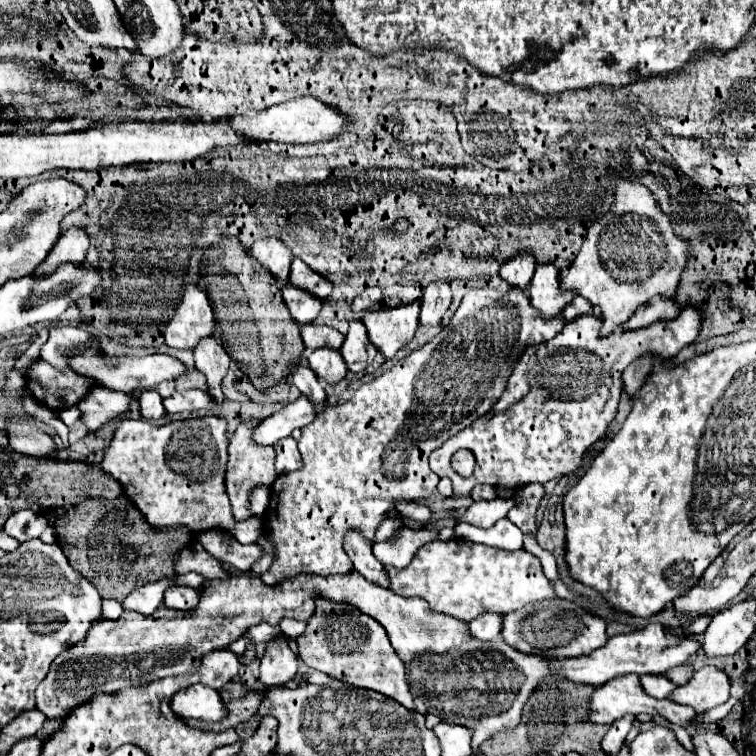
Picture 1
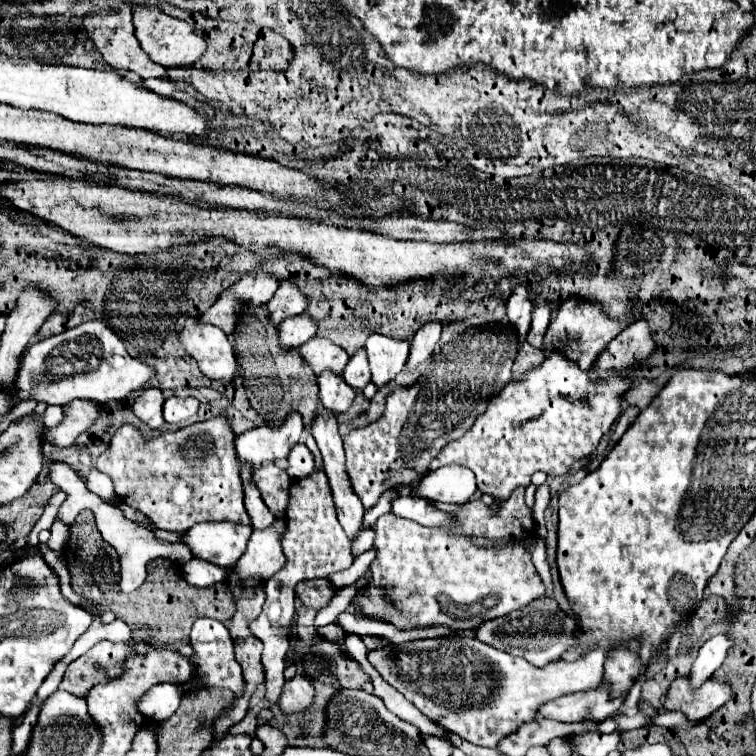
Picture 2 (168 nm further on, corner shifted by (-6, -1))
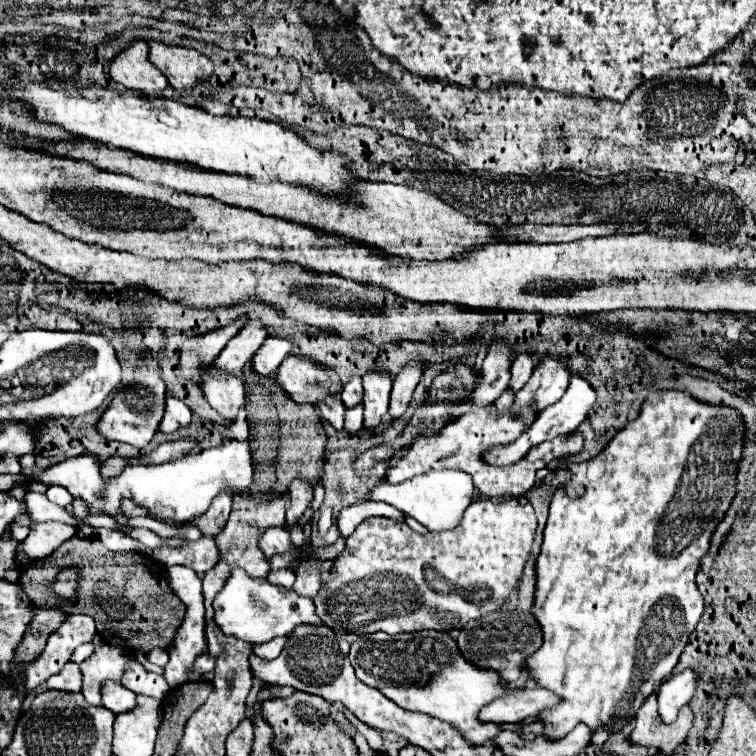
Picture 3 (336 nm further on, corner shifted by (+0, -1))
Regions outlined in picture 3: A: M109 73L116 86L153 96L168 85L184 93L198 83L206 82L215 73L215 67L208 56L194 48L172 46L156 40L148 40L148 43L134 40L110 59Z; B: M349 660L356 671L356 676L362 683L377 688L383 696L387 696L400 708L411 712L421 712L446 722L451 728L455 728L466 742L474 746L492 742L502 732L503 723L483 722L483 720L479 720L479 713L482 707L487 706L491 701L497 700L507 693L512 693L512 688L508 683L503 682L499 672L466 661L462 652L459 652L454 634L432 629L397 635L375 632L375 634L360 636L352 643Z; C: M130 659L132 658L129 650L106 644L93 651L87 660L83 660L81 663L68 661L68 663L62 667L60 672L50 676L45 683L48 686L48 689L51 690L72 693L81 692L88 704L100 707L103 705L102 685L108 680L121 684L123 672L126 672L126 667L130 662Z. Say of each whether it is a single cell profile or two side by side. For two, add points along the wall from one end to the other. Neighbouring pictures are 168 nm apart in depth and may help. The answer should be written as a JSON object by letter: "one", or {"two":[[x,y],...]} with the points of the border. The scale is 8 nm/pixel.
{"A":{"two":[[148,43],[147,58],[166,78],[169,84]]},"B":"one","C":{"two":[[79,663],[82,677],[81,691]]}}

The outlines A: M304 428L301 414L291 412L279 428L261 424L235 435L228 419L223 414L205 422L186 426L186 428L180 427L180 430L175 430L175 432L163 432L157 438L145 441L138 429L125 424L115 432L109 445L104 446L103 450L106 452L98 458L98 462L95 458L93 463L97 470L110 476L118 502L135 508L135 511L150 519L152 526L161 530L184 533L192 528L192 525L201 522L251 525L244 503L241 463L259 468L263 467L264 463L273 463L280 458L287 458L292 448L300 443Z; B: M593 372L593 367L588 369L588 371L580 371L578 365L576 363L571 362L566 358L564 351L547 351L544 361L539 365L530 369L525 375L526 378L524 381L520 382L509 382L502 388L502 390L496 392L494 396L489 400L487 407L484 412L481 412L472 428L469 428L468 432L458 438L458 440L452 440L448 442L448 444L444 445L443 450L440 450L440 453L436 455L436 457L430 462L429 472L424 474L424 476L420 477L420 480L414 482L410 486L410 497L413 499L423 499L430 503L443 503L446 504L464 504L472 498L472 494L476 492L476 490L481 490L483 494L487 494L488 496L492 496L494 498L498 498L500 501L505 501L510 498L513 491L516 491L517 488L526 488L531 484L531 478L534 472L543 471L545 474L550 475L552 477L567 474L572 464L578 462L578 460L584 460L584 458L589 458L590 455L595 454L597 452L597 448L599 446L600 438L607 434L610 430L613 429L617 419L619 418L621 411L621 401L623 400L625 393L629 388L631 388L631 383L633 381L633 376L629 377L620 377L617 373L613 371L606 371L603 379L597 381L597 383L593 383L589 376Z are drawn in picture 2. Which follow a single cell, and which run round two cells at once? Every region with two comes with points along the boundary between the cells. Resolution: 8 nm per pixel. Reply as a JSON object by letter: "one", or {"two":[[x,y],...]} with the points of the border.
{"A":{"two":[[235,435],[232,440],[232,448],[240,463]]},"B":{"two":[[430,468],[435,469],[440,465],[457,461],[465,465],[474,474],[478,489]]}}

